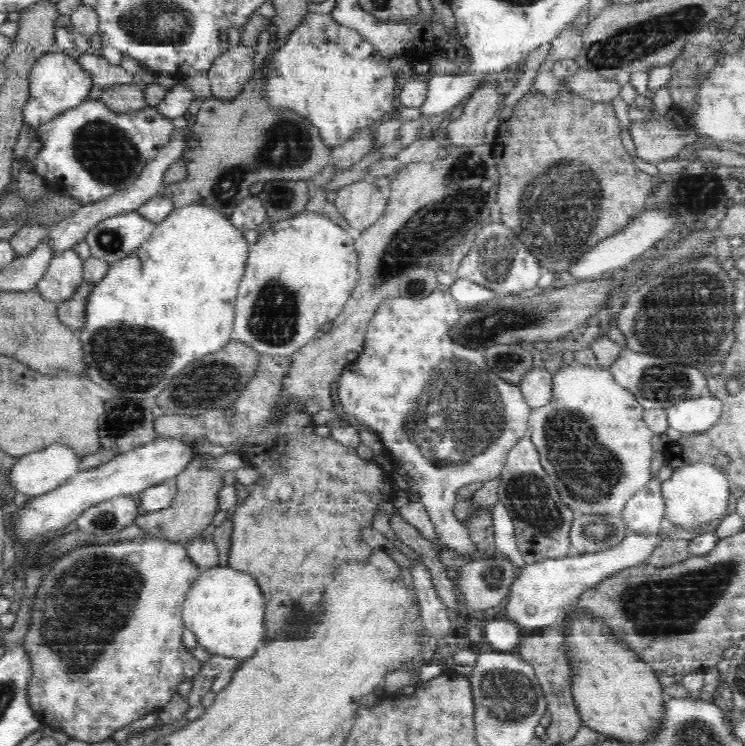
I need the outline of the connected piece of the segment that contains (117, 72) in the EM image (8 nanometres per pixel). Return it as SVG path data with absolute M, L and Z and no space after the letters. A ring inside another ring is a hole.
M84 52L77 60L88 72L94 86L102 90L113 84L133 84L134 74L120 65L111 64L103 56Z

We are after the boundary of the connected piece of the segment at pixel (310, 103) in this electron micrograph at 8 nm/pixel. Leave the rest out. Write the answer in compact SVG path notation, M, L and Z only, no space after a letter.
M309 12L300 20L300 26L294 27L293 30L289 32L288 38L285 39L285 42L282 43L281 46L271 48L272 51L269 51L268 64L266 64L264 74L264 96L265 100L268 101L269 108L288 108L288 110L294 110L294 112L298 112L298 114L307 118L316 128L318 128L318 130L320 130L323 142L330 149L346 144L346 142L349 142L362 128L377 124L379 121L388 117L392 112L396 78L392 73L392 69L388 66L389 60L384 58L370 42L364 40L357 30L352 30L336 22L331 13L319 14Z

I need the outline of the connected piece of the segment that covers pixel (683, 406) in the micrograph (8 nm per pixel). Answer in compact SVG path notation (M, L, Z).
M714 395L685 399L666 410L671 430L678 434L702 433L717 425L721 418L723 403Z

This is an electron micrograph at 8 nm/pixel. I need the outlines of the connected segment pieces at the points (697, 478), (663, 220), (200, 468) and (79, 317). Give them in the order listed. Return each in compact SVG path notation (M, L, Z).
M707 462L688 463L678 467L670 480L662 483L662 498L665 502L665 518L684 530L698 530L708 524L716 526L728 516L729 481L718 467Z
M648 210L640 212L632 219L623 229L612 237L603 238L598 244L594 245L583 257L580 257L580 262L576 262L572 266L572 270L568 272L570 276L574 276L576 280L594 280L600 278L602 274L617 272L630 264L634 258L638 258L642 252L646 252L650 246L656 244L656 240L660 240L662 236L666 236L668 231L674 228L674 218L663 210Z
M196 454L194 460L183 473L174 478L177 493L172 504L164 510L154 514L142 514L136 518L136 524L143 530L140 537L166 538L172 542L184 543L187 546L193 537L202 534L217 513L219 504L219 490L224 488L220 471L208 471L207 462L214 457Z
M83 282L69 298L57 303L57 317L68 328L80 330L86 322L86 303L95 283Z

